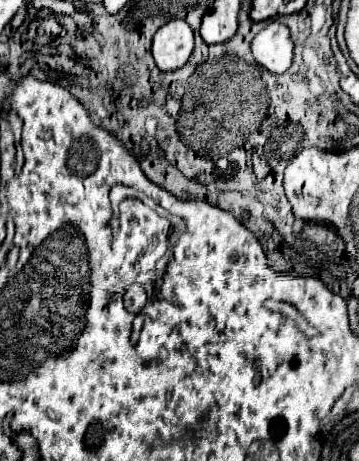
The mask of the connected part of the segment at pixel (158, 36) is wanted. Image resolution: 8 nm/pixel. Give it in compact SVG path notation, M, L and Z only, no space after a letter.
M183 20L163 24L153 36L151 52L161 70L177 70L185 66L193 52L193 30Z

